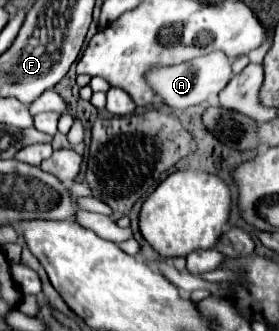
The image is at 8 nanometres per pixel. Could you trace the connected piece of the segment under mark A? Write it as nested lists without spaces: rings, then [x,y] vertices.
[[[208,53],[196,57],[184,65],[164,65],[156,69],[148,69],[148,85],[156,93],[156,97],[168,105],[170,109],[186,109],[200,103],[212,103],[218,99],[218,93],[226,87],[232,77],[230,59],[224,53]]]

